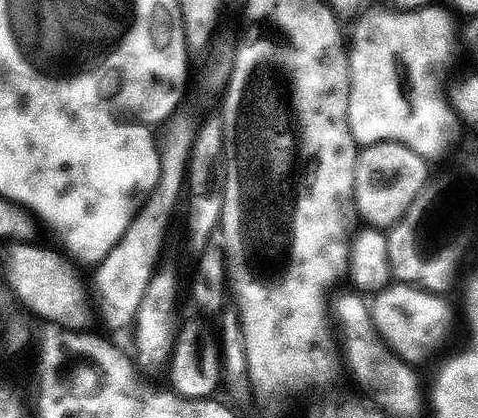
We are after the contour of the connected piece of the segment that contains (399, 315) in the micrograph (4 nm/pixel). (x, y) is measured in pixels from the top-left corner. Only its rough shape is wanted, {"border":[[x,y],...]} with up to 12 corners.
{"border":[[398,283],[369,309],[382,342],[419,365],[454,331],[441,294]]}

